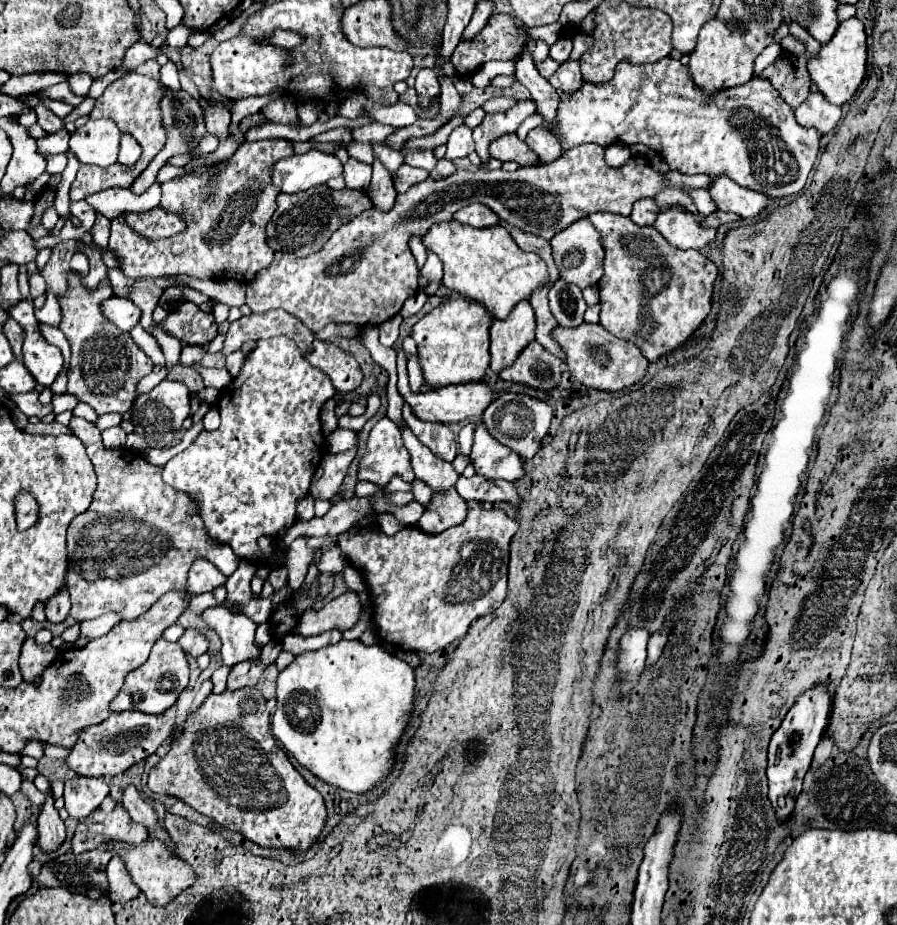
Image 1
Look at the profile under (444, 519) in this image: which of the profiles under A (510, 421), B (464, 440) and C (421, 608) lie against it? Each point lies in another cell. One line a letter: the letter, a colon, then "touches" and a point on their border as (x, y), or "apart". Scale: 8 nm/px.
A: apart
B: apart
C: touches (445, 529)

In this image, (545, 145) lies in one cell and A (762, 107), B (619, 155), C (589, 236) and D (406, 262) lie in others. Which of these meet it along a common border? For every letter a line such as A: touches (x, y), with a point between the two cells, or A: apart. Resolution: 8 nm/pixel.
A: touches (555, 136)
B: apart
C: apart
D: touches (552, 160)

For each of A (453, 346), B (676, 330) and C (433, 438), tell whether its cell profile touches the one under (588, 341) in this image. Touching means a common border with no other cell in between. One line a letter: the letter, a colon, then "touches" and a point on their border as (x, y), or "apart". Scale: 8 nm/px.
A: apart
B: touches (625, 340)
C: apart

